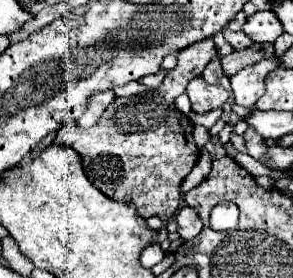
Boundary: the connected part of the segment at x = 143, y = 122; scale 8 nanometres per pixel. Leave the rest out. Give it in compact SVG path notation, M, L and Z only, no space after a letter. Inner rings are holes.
M212 39L188 45L178 53L178 65L168 71L156 91L144 97L118 97L102 113L102 121L90 129L62 127L56 133L56 143L76 149L90 181L108 197L132 201L140 217L158 215L168 221L180 207L180 183L198 161L198 147L192 139L192 123L174 107L174 99L186 91L186 85L218 57Z

